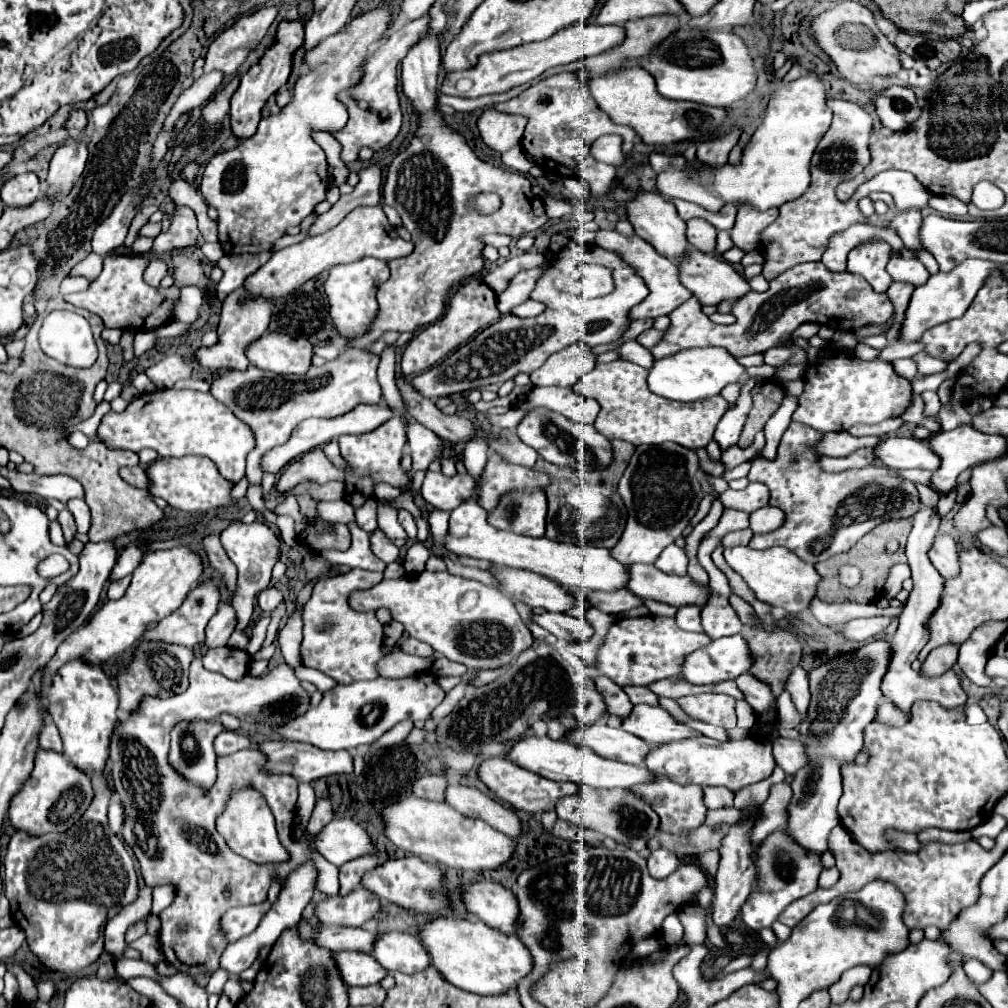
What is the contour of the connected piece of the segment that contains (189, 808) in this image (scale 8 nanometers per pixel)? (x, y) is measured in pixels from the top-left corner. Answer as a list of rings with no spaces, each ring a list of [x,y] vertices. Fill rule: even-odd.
[[[195,657],[189,667],[189,687],[185,693],[169,697],[169,699],[151,697],[151,695],[143,697],[139,707],[129,713],[129,719],[119,721],[115,733],[111,735],[109,759],[113,763],[113,771],[111,771],[113,791],[119,795],[121,805],[123,805],[123,815],[125,815],[121,835],[123,835],[125,843],[133,849],[133,853],[139,861],[139,869],[141,869],[141,877],[143,877],[145,885],[149,885],[149,887],[173,885],[177,889],[175,901],[161,913],[163,925],[159,931],[159,939],[161,939],[165,961],[169,965],[177,967],[177,971],[195,977],[195,981],[199,981],[201,985],[209,983],[211,975],[219,967],[219,957],[229,943],[225,939],[223,929],[221,929],[221,917],[227,909],[239,907],[239,905],[259,905],[259,903],[267,901],[267,891],[269,891],[273,879],[277,877],[277,881],[283,887],[289,873],[299,869],[299,865],[303,865],[307,861],[315,863],[315,869],[317,869],[315,891],[325,893],[325,895],[337,895],[339,881],[337,881],[337,867],[335,865],[331,865],[323,855],[315,853],[305,843],[295,841],[291,835],[293,825],[295,825],[293,817],[295,817],[295,803],[297,803],[297,779],[295,777],[287,774],[265,774],[263,771],[265,757],[259,751],[249,747],[249,749],[237,751],[233,755],[217,758],[217,781],[213,787],[205,789],[193,781],[185,781],[185,777],[177,769],[173,769],[173,765],[169,763],[169,731],[177,721],[185,721],[185,719],[211,721],[211,719],[217,719],[221,713],[233,713],[247,727],[263,729],[263,725],[265,727],[279,725],[287,719],[293,719],[297,715],[305,713],[307,709],[309,709],[309,695],[299,685],[299,679],[295,677],[295,673],[289,665],[279,665],[273,669],[273,673],[263,675],[263,677],[245,675],[239,681],[231,681],[231,679],[223,677],[221,673],[207,671],[201,665],[201,659]],[[247,785],[251,785],[255,791],[259,791],[265,797],[265,801],[277,821],[279,839],[281,839],[283,847],[291,853],[289,861],[281,864],[255,865],[255,863],[247,861],[245,857],[239,857],[237,853],[233,853],[229,849],[229,845],[223,841],[221,833],[215,829],[215,821],[217,821],[219,813],[223,813],[223,809],[227,805],[227,797],[231,793],[235,793],[235,789],[247,789]]]

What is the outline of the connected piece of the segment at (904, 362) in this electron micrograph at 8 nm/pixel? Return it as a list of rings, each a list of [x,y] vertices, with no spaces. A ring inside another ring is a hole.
[[[897,359],[897,361],[893,361],[893,367],[895,367],[895,373],[899,373],[905,379],[913,379],[915,371],[917,371],[917,367],[911,359]]]

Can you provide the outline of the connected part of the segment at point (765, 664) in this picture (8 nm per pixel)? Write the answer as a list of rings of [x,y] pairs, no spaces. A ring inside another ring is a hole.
[[[755,615],[755,623],[749,623],[749,625],[743,625],[741,629],[741,637],[747,641],[749,649],[751,649],[751,655],[753,655],[753,665],[749,669],[749,673],[753,677],[757,677],[759,681],[767,683],[773,691],[773,697],[777,699],[783,689],[785,689],[785,677],[789,675],[789,671],[799,665],[799,659],[801,659],[801,643],[797,641],[797,637],[793,637],[793,633],[781,629],[779,625],[775,625],[777,631],[767,631],[763,621]]]

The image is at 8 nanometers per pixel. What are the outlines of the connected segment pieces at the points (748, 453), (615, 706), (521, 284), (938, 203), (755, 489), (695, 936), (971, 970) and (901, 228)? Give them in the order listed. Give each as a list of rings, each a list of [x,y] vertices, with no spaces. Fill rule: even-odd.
[[[760,431],[756,434],[751,447],[747,447],[747,449],[741,449],[741,447],[737,447],[737,445],[731,445],[731,447],[723,449],[723,453],[721,453],[721,461],[725,463],[727,469],[733,469],[733,467],[737,467],[739,463],[743,463],[743,461],[751,461],[753,457],[757,457],[764,445],[764,432]]]
[[[599,675],[599,677],[595,677],[593,681],[595,681],[599,693],[605,697],[605,703],[607,703],[607,707],[609,707],[607,713],[615,713],[615,715],[619,715],[621,719],[631,713],[633,705],[631,705],[631,701],[629,701],[627,693],[625,693],[621,687],[617,687],[617,685],[615,685],[609,677],[605,677],[605,675]]]
[[[549,261],[537,269],[529,269],[529,271],[521,271],[519,275],[515,275],[511,279],[511,283],[507,285],[507,289],[497,296],[497,306],[502,314],[509,313],[515,305],[523,303],[529,293],[535,287],[535,281],[541,277],[541,273],[549,267]]]
[[[932,195],[929,206],[942,215],[960,215],[967,213],[967,205],[951,195]]]
[[[749,483],[743,491],[727,489],[721,495],[721,503],[725,509],[737,509],[737,511],[751,513],[769,503],[769,489],[759,483]]]
[[[687,905],[677,911],[681,925],[685,927],[685,935],[679,945],[703,943],[705,941],[705,911],[697,905]]]
[[[967,959],[965,965],[963,965],[963,969],[965,969],[967,977],[969,977],[975,985],[987,981],[987,979],[991,977],[991,973],[993,973],[989,967],[985,967],[981,961],[975,961],[975,959]]]
[[[907,209],[905,213],[899,213],[893,217],[893,221],[889,223],[889,227],[901,237],[901,241],[905,243],[905,247],[909,249],[923,249],[919,245],[919,233],[921,227],[921,211],[919,209]]]

